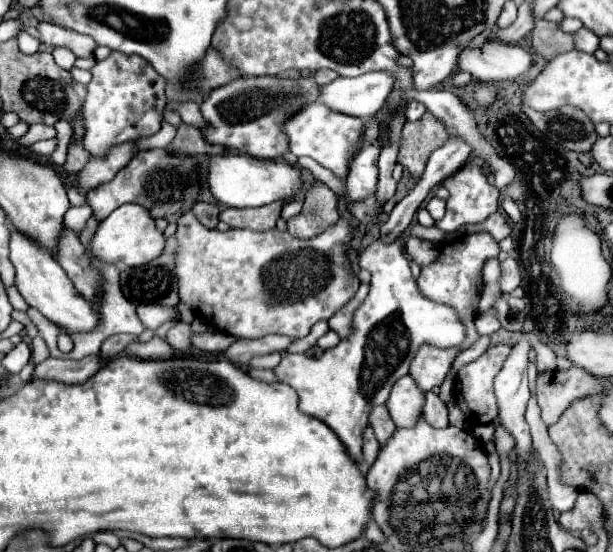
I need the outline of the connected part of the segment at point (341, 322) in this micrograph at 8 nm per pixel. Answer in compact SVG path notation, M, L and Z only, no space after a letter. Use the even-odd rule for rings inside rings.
M361 284L357 294L347 302L347 306L337 310L337 314L333 314L333 318L329 320L329 328L337 330L337 334L341 338L349 338L349 334L353 330L353 314L359 308L359 304L365 300L367 292L369 292L369 284Z

